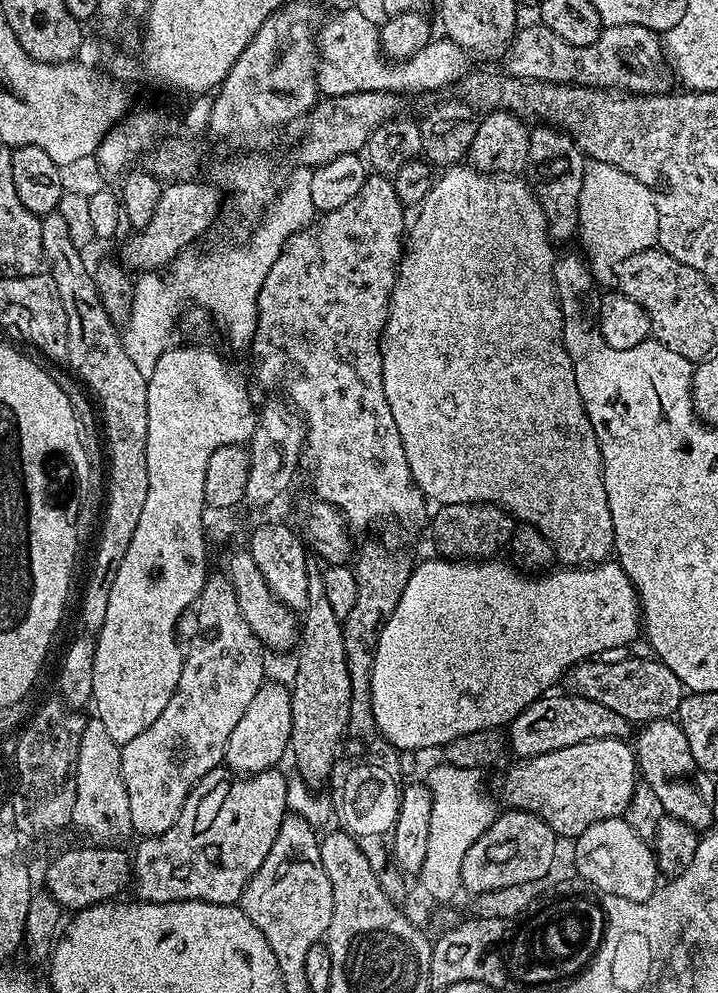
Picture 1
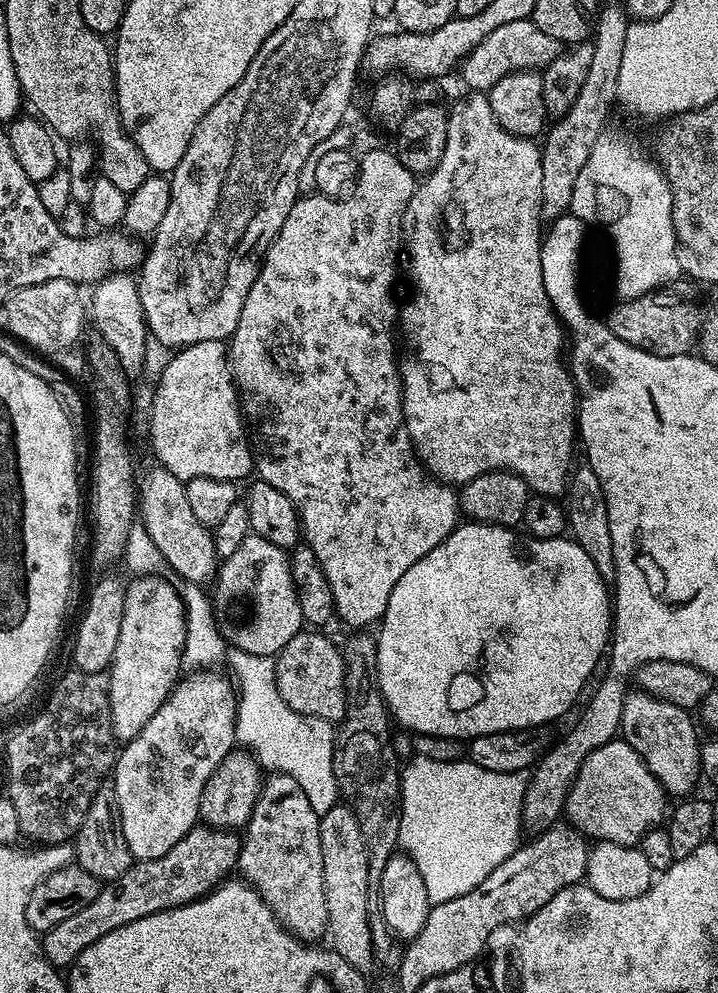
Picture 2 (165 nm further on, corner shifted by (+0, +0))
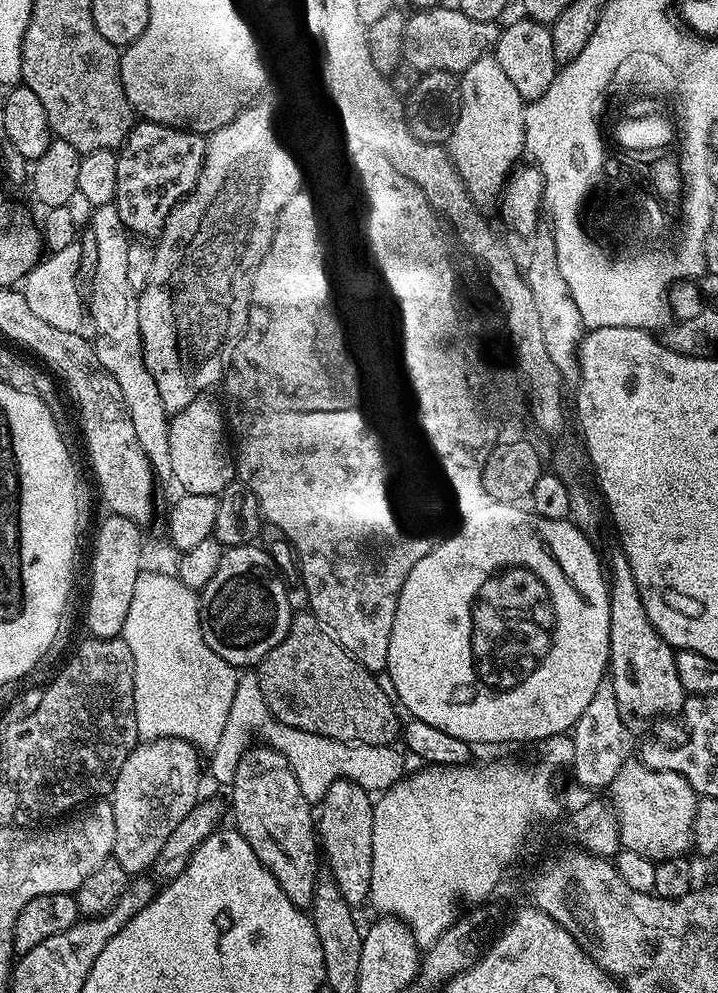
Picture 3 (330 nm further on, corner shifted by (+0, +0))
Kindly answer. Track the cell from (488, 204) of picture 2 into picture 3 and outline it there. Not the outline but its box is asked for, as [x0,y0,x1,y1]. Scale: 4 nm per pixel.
[446,54,526,197]

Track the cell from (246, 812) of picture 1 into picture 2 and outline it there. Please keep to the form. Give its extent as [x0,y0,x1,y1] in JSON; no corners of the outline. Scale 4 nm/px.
[42,826,241,970]

